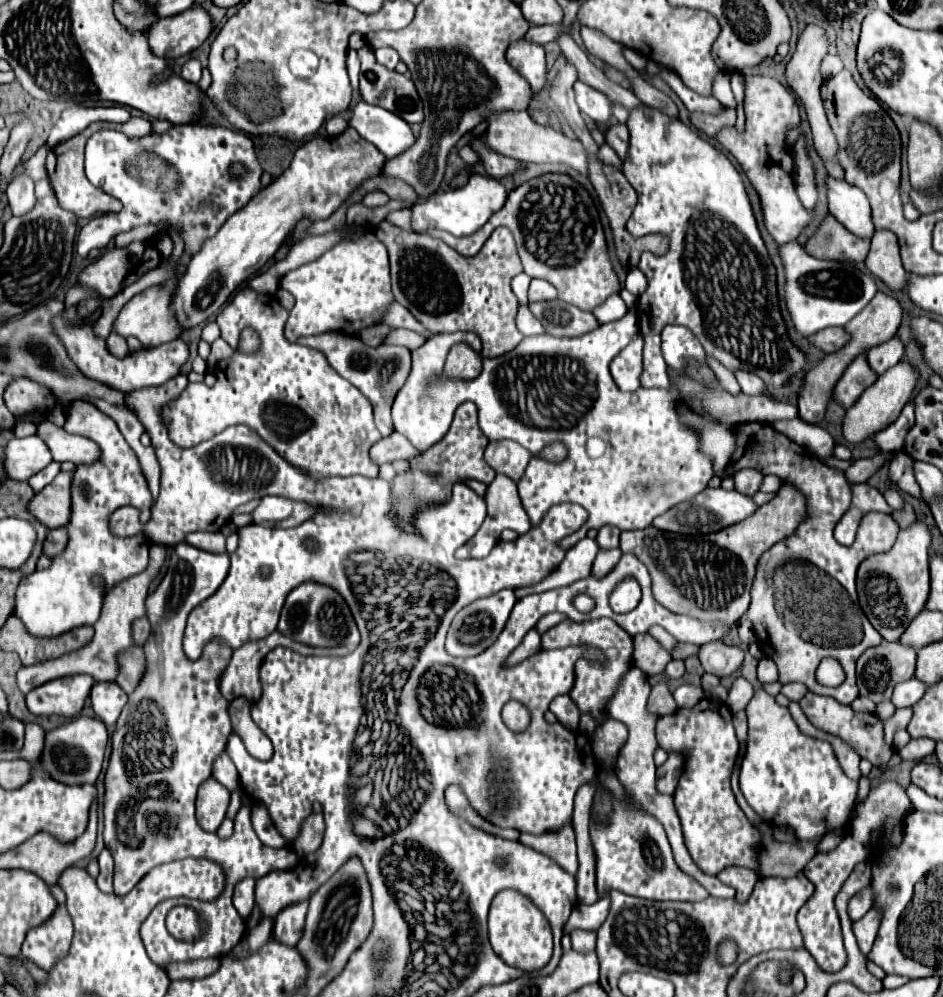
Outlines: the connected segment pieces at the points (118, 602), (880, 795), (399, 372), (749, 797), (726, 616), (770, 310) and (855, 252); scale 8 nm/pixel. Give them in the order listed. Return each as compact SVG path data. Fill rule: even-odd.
M152 543L150 565L144 571L144 575L138 575L136 579L128 579L128 583L120 583L120 587L116 587L116 591L112 591L112 595L108 595L108 599L104 599L104 613L102 613L100 621L94 625L94 629L96 629L94 639L88 645L84 645L82 649L64 653L64 655L50 659L50 661L42 661L42 663L18 669L18 673L16 673L18 689L22 693L28 693L28 691L52 681L52 679L76 675L76 673L88 673L96 681L116 681L116 677L120 673L118 657L120 657L120 653L124 653L124 651L128 651L130 647L136 645L134 639L132 639L132 623L146 615L148 587L150 587L152 579L158 575L160 567L164 565L164 557L166 557L166 547Z
M882 781L876 787L870 789L868 797L856 805L854 809L854 817L850 819L850 827L844 835L844 839L838 843L838 847L830 853L818 853L812 863L808 863L808 867L804 869L804 875L814 883L816 891L814 895L804 903L804 907L798 911L798 927L802 931L804 937L804 947L810 951L810 955L816 959L816 963L824 969L824 971L838 971L840 967L844 967L846 963L846 951L842 945L842 931L840 931L840 919L834 907L834 897L838 895L840 887L844 885L844 881L848 879L848 875L852 873L852 869L862 863L862 861L870 861L872 855L876 855L876 847L872 847L874 843L874 833L880 831L884 827L886 821L902 821L908 813L912 813L916 807L912 805L906 789L902 785L898 785L896 781Z
M324 333L318 337L298 339L298 343L324 353L328 363L336 369L338 375L342 375L352 385L358 385L358 389L364 393L364 397L374 407L374 421L376 421L376 427L382 433L382 437L388 437L394 433L390 407L392 407L392 401L394 401L398 389L404 385L404 381L410 373L410 351L406 347L388 345L388 343L378 345L378 347L368 347L360 339L348 337L344 333Z
M756 691L746 707L748 713L748 749L740 767L740 791L748 805L762 817L770 827L788 827L794 831L796 839L814 841L824 835L838 831L850 817L850 811L858 797L858 781L846 777L842 771L832 745L828 741L812 739L804 735L794 723L790 711L780 707L774 697L766 691Z
M784 483L778 497L762 505L760 511L756 511L752 519L744 519L744 523L694 537L660 531L650 525L640 531L622 531L620 549L622 553L634 553L648 567L654 597L668 611L702 621L736 623L750 607L750 589L760 555L778 541L790 537L806 519L806 497L792 483Z
M636 109L630 113L630 119L628 119L628 129L630 129L630 151L628 151L628 163L622 165L622 173L626 175L626 179L630 181L630 185L636 189L638 193L638 205L628 221L628 231L632 235L646 235L646 233L652 233L652 231L660 231L664 235L670 237L670 251L662 257L656 257L648 251L642 253L640 257L640 269L642 273L646 275L648 279L648 287L646 291L638 297L638 303L636 303L636 313L638 313L638 331L644 339L644 371L640 375L640 383L642 387L668 387L668 371L662 351L660 351L660 331L670 325L670 323L676 323L676 325L684 325L688 327L702 343L704 351L708 357L720 361L728 371L736 373L738 369L742 371L750 371L750 373L756 373L768 387L772 389L782 389L788 385L788 381L798 375L800 371L804 371L808 367L808 355L796 347L790 337L788 337L788 329L786 329L786 323L784 323L784 317L780 313L780 299L778 299L778 293L772 291L776 289L776 267L768 255L768 249L766 249L766 243L760 235L760 229L758 229L758 223L756 223L756 217L754 217L754 211L752 211L752 205L750 205L750 197L746 193L746 185L740 177L740 173L736 171L736 167L730 163L730 159L720 153L718 149L714 149L708 141L704 141L692 127L684 125L680 119L670 119L666 115L662 115L660 111L656 109Z
M832 215L818 227L812 239L806 243L806 253L820 259L850 259L864 261L870 249L870 243L852 235L842 223L838 223Z

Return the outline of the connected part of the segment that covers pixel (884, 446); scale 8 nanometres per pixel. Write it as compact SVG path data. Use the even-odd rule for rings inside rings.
M910 401L910 403L906 403L900 417L890 427L886 427L880 433L874 435L876 447L882 449L882 451L900 451L904 447L904 439L906 439L908 431L912 429L914 421L916 421L914 401Z

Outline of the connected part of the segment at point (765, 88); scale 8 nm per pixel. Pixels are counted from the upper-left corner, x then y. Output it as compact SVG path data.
M750 75L744 79L746 79L746 99L744 99L746 125L744 125L744 131L738 133L736 127L724 127L716 135L716 141L736 157L736 161L740 163L744 173L748 175L750 183L758 191L760 201L762 201L762 211L764 211L764 225L770 231L770 235L778 243L790 243L790 241L798 239L804 233L804 229L814 221L814 211L802 207L802 203L796 195L796 189L794 189L794 157L792 157L792 149L788 145L788 131L800 127L800 109L798 109L794 95L776 79L760 77L760 75L758 77Z

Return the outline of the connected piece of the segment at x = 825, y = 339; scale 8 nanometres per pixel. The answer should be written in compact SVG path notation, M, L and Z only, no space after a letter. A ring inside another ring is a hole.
M830 327L830 329L824 329L810 337L810 341L814 341L826 353L840 351L844 345L848 345L850 339L852 339L852 335L844 327Z

